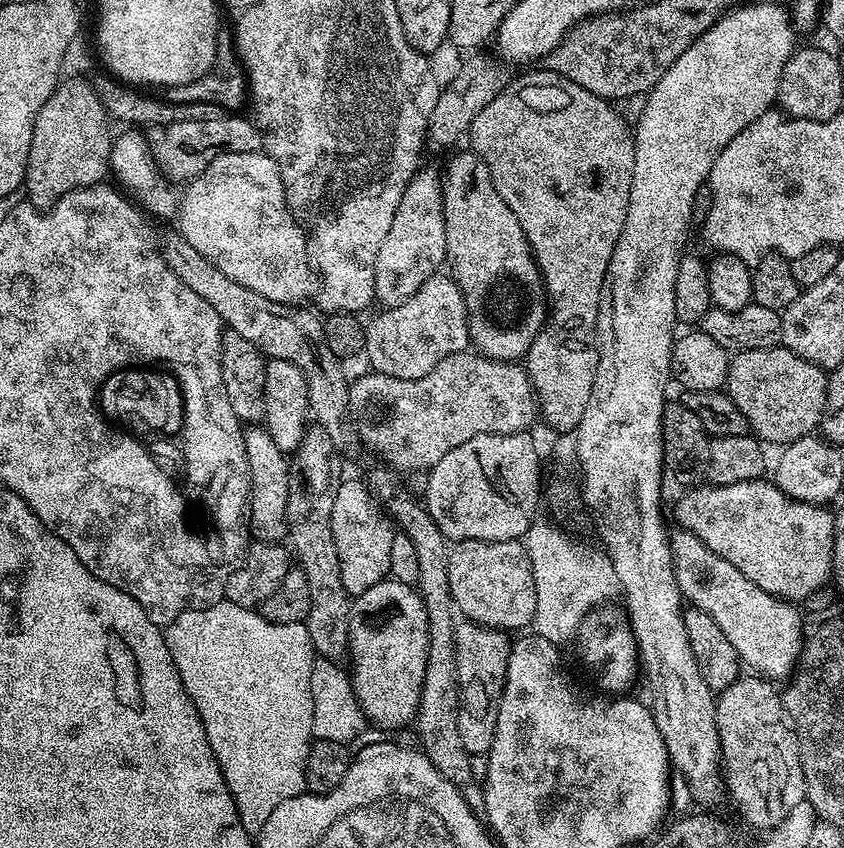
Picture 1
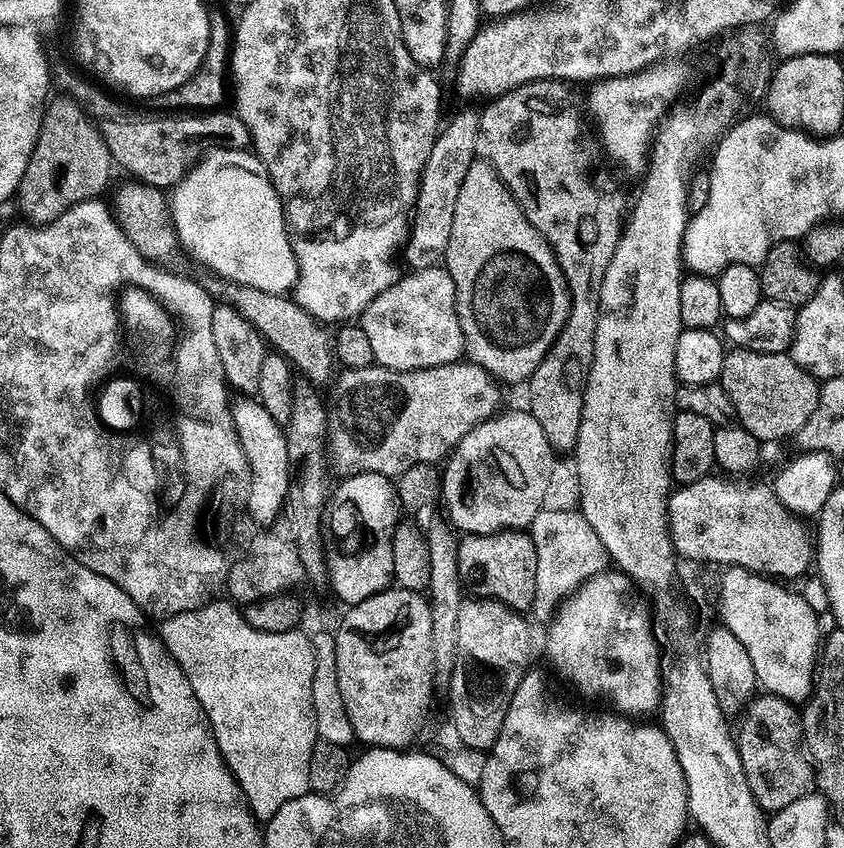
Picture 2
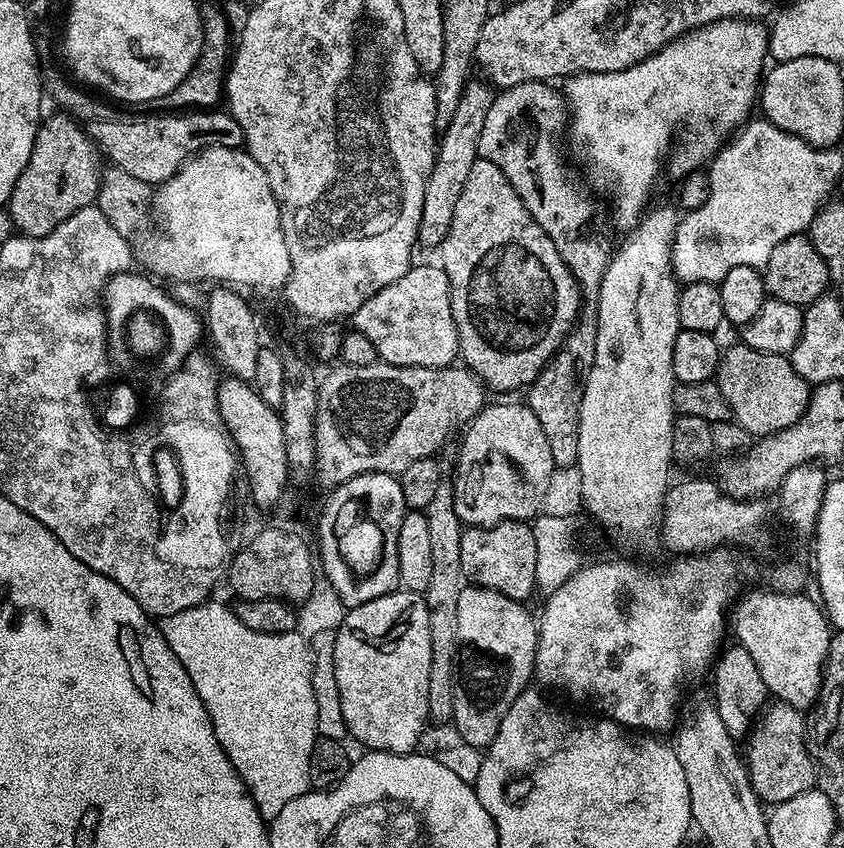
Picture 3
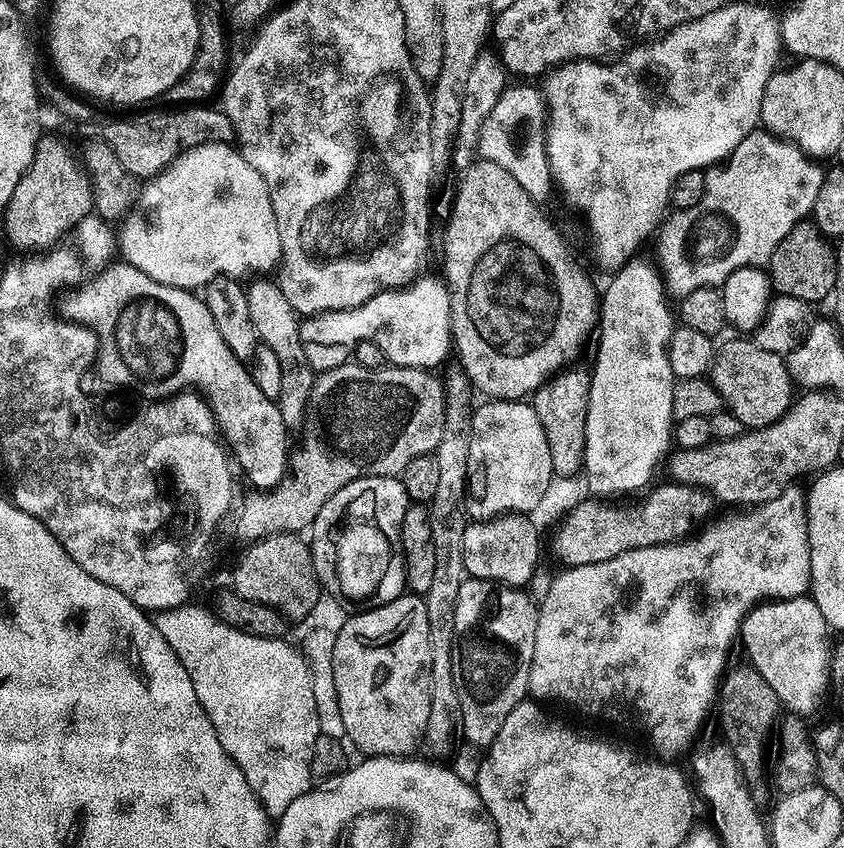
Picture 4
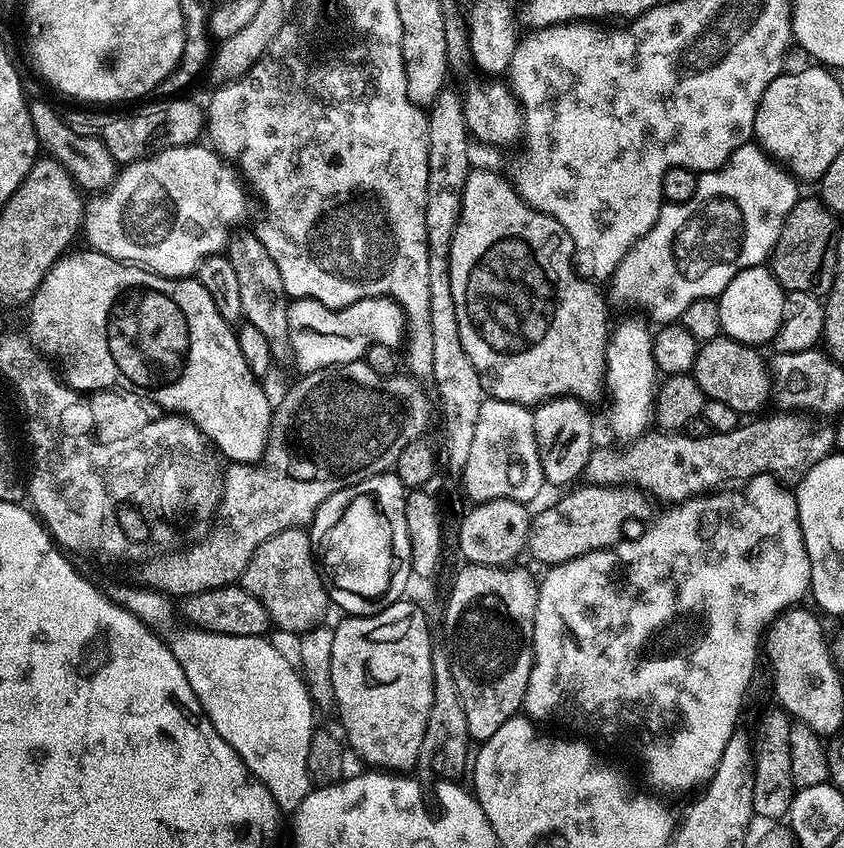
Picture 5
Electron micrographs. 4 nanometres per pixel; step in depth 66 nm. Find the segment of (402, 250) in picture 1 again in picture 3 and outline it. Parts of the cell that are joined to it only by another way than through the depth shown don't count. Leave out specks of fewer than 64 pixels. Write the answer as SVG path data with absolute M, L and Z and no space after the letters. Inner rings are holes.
M473 79L464 89L454 118L442 130L438 140L436 161L432 166L432 172L428 175L422 198L422 222L418 237L421 245L425 244L432 250L439 249L446 238L450 222L454 218L454 206L458 206L458 194L462 194L462 186L466 182L466 174L470 174L470 166L474 166L474 162L478 159L478 138L482 134L482 122L486 122L486 110L490 110L494 99L493 89L483 79L481 80Z

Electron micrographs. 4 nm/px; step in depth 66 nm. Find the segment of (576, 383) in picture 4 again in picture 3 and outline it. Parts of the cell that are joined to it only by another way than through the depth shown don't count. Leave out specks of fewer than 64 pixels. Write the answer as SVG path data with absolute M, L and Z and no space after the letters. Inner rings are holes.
M592 314L579 317L578 323L569 332L564 345L536 376L536 381L526 389L526 403L529 410L538 418L542 434L546 434L546 443L550 445L553 465L557 469L571 469L578 458L578 426L580 425L580 399L584 393L582 387L582 368L580 360L590 362L596 349L596 318Z

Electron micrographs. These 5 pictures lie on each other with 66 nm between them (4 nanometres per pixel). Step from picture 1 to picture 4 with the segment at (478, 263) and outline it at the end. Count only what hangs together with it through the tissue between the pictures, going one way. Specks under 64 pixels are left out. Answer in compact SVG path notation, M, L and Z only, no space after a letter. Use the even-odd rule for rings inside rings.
M483 158L463 169L461 176L464 177L456 188L456 196L451 197L452 212L446 217L448 229L444 232L444 272L442 271L450 293L454 352L455 355L460 355L459 367L468 375L468 380L477 393L485 392L485 397L494 400L523 401L561 369L571 365L568 363L579 354L588 335L597 331L598 288L596 292L591 278L576 265L559 230L544 217L544 212L540 209L543 207L530 194L526 194L522 186L518 186L518 178L502 170L502 166ZM506 236L516 236L516 244L506 244ZM498 238L504 238L504 258L508 262L504 274L498 274L498 270L470 274L478 254Z

